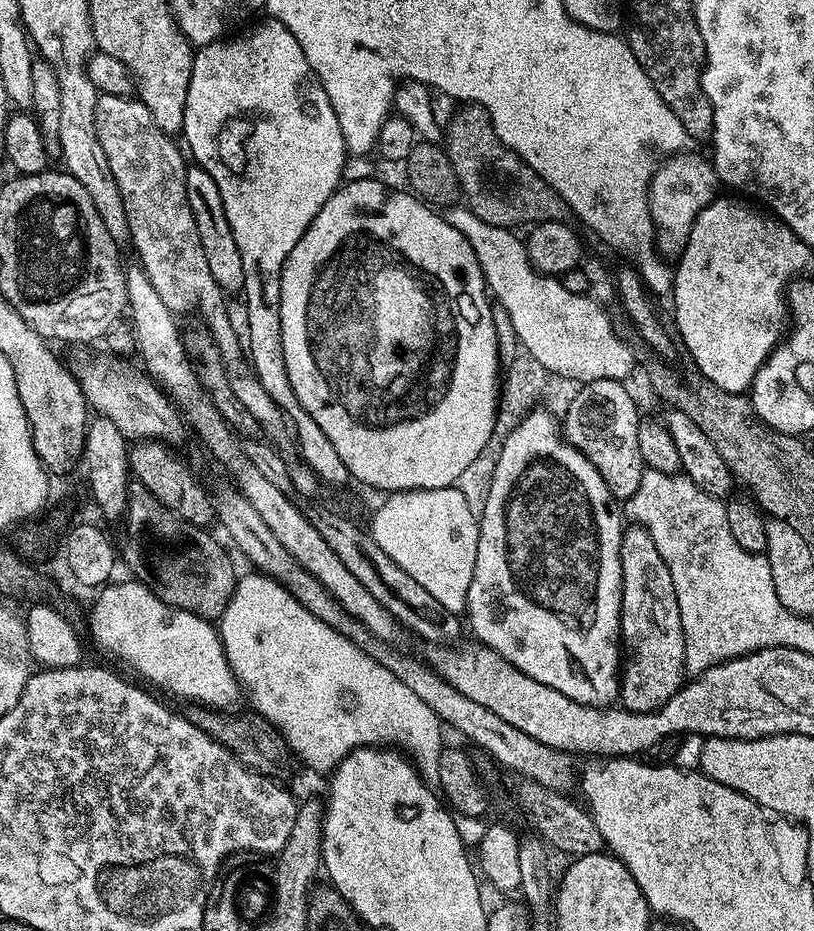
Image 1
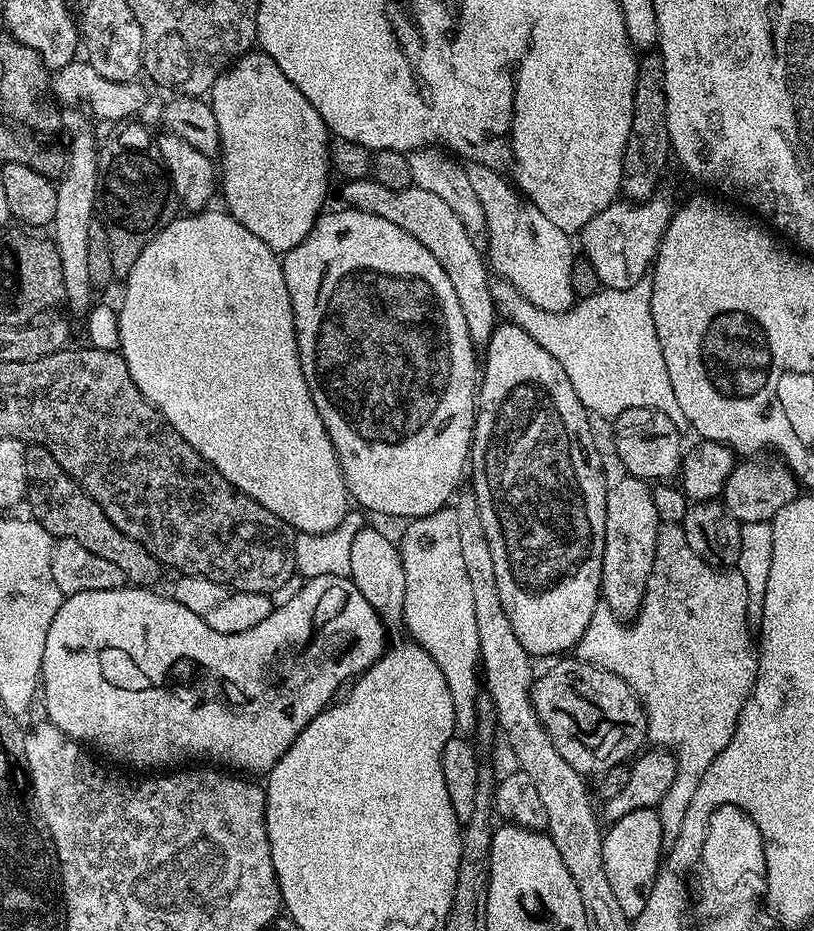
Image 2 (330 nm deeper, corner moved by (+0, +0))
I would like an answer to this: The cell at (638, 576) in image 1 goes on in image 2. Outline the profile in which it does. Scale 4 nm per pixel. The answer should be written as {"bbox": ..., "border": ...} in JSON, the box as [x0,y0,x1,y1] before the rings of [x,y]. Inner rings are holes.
{"bbox":[600,479,662,622],"border":[[[623,479],[608,485],[600,595],[615,616],[628,622],[645,607],[646,582],[654,566],[656,539],[662,522],[658,518],[658,510],[654,510],[653,485],[647,480]]]}

